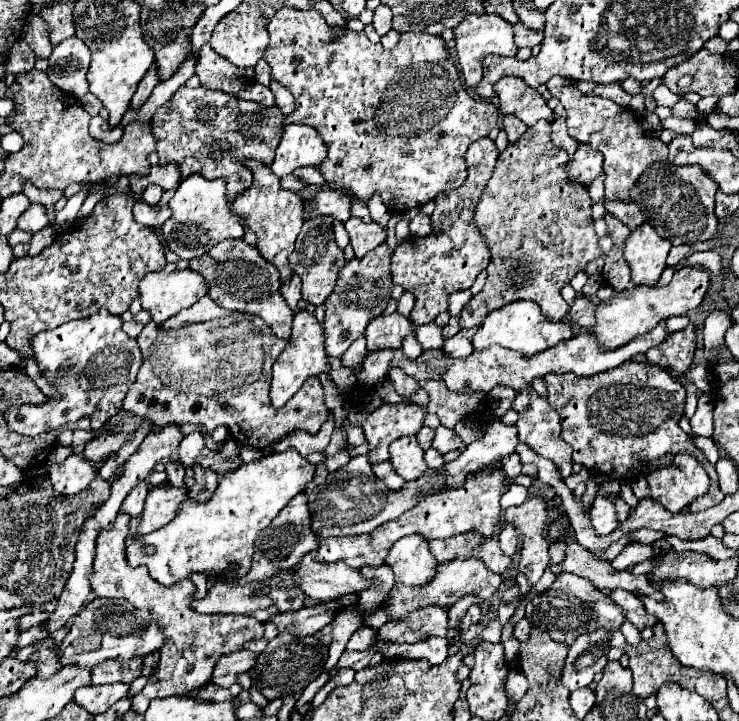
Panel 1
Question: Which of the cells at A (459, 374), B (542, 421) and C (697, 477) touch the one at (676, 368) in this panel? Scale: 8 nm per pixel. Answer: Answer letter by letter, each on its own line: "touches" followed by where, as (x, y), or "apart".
A: touches (657, 345)
B: apart
C: apart

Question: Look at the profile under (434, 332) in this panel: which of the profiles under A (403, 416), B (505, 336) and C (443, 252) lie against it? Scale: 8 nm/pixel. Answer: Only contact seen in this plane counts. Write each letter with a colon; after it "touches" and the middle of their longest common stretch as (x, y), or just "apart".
A: apart
B: apart
C: touches (424, 324)

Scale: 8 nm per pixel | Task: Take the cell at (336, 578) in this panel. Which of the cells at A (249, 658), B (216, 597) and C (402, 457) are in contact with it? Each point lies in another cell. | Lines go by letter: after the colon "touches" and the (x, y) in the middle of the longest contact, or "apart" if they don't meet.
A: apart
B: touches (258, 595)
C: apart

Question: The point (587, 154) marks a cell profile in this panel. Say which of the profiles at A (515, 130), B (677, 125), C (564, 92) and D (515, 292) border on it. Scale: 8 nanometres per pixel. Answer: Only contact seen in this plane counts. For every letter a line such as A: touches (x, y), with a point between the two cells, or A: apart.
A: apart
B: apart
C: touches (598, 151)
D: touches (570, 178)

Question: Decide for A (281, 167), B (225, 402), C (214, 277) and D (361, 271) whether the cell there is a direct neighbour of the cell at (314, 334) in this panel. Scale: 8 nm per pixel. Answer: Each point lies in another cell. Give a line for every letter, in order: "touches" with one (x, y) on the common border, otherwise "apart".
A: apart
B: touches (271, 379)
C: touches (291, 326)
D: touches (323, 341)

